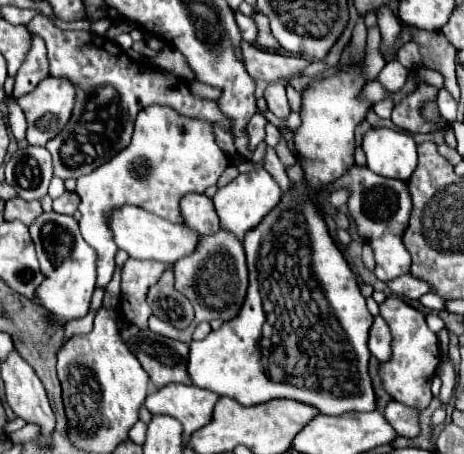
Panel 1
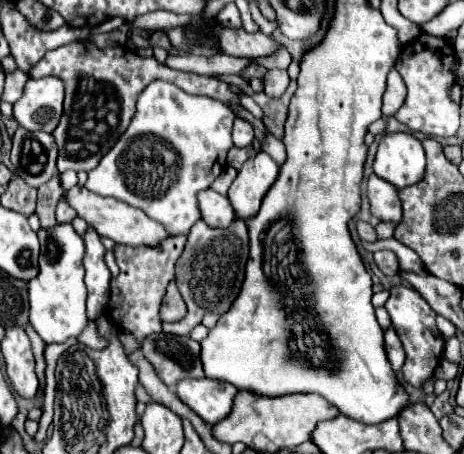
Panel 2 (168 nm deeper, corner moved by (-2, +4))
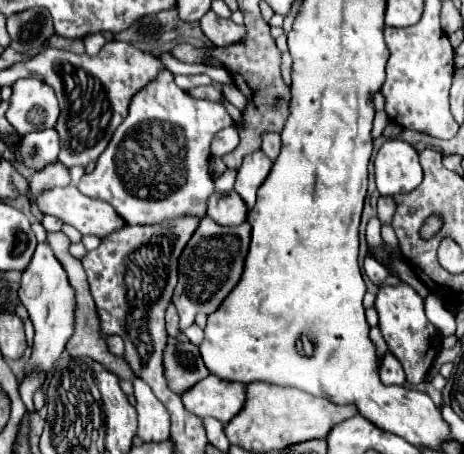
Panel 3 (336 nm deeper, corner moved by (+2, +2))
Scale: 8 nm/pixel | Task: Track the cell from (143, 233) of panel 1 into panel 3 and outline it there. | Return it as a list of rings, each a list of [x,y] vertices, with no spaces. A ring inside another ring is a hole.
[[[66,186],[66,188],[52,188],[48,192],[42,192],[38,198],[36,198],[36,204],[38,208],[42,208],[44,214],[52,214],[52,216],[58,216],[64,224],[70,224],[74,226],[76,230],[80,230],[84,236],[86,234],[92,234],[92,236],[98,236],[98,238],[106,238],[110,236],[112,232],[118,232],[126,226],[124,218],[120,218],[116,214],[116,210],[102,202],[102,200],[96,200],[96,198],[90,198],[90,196],[84,196],[78,188],[74,186]]]

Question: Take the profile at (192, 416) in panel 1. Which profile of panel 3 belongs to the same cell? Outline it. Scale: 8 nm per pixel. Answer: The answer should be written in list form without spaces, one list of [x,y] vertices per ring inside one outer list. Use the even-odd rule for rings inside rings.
[[[210,374],[182,394],[182,404],[188,412],[200,418],[212,416],[222,424],[228,424],[240,412],[244,398],[244,384],[220,380],[218,376]]]

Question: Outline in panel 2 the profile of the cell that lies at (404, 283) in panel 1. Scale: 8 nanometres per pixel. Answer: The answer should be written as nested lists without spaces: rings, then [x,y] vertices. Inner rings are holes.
[[[396,238],[378,240],[378,242],[373,243],[361,241],[361,245],[371,253],[382,249],[392,250],[392,252],[398,256],[398,260],[400,260],[402,270],[410,270],[410,272],[416,272],[416,274],[420,274],[420,276],[426,276],[424,264],[422,264],[422,260],[418,258],[418,254],[416,254],[414,250],[406,248],[404,244],[400,244]]]

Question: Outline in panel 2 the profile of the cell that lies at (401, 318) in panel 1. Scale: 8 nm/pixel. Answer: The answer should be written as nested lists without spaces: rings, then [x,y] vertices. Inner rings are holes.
[[[404,284],[390,288],[390,298],[384,308],[388,310],[392,326],[406,350],[406,362],[402,366],[402,374],[406,382],[420,388],[422,382],[434,374],[434,368],[438,366],[442,358],[442,350],[444,350],[444,338],[436,328],[436,312],[428,306],[428,302],[414,288],[404,286]]]

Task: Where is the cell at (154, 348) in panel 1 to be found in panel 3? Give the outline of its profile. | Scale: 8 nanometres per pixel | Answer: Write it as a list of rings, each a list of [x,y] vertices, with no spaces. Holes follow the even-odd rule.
[[[188,340],[170,342],[164,348],[164,376],[168,380],[168,388],[176,394],[186,392],[198,380],[206,378],[210,372],[202,362],[198,346]]]

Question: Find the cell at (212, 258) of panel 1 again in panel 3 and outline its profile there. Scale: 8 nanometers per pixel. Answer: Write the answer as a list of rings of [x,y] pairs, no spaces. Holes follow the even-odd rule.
[[[202,218],[196,232],[192,234],[190,242],[186,244],[180,260],[178,260],[178,284],[172,296],[174,306],[180,314],[180,330],[184,332],[188,326],[194,324],[194,316],[198,312],[212,314],[224,302],[224,298],[232,292],[238,284],[244,258],[248,254],[250,244],[250,224],[242,222],[240,226],[228,228],[218,226],[212,218]]]

